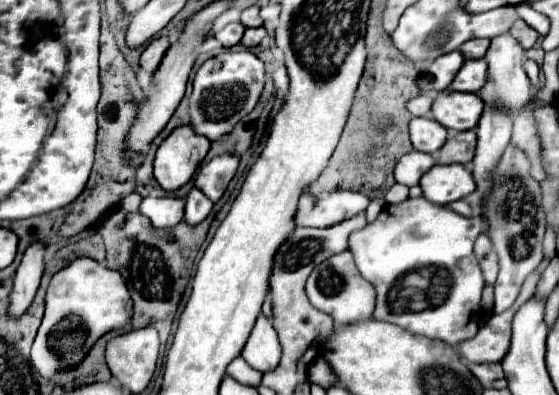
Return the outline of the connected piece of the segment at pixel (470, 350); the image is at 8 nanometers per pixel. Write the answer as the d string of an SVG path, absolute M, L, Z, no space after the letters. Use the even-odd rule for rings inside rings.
M531 273L527 277L527 281L521 287L521 295L517 297L517 301L513 303L511 309L503 311L501 315L493 315L485 327L479 329L479 333L469 339L463 341L459 345L459 351L463 355L463 359L467 359L467 363L501 363L503 357L507 355L507 349L511 345L511 321L513 315L517 313L519 305L523 305L523 301L527 301L533 295L535 283L539 279L539 273Z

